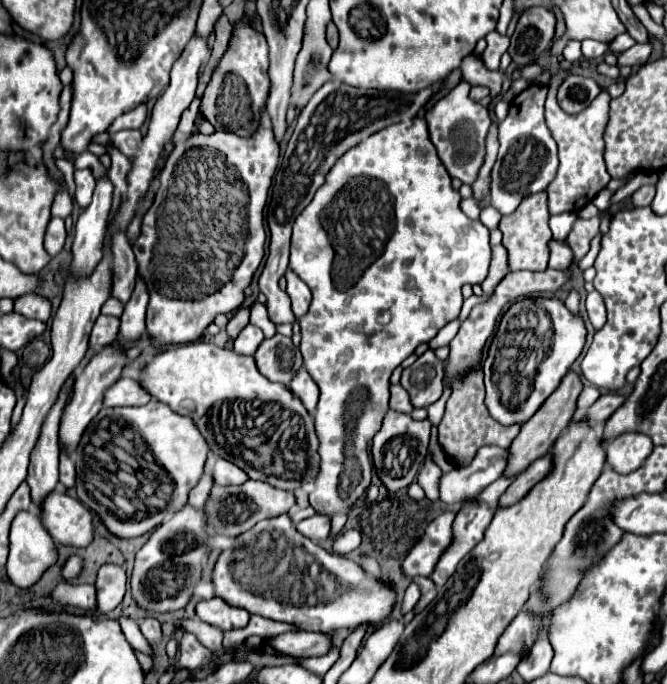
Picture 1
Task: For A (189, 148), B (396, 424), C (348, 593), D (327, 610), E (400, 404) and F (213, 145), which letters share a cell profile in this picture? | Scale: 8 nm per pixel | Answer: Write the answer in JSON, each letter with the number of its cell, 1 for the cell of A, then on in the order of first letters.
{"A":1,"B":2,"C":3,"D":3,"E":4,"F":1}

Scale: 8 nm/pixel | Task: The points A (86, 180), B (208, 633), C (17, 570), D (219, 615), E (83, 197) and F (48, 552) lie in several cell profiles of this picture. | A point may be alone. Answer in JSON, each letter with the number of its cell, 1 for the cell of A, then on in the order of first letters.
{"A":1,"B":2,"C":3,"D":4,"E":1,"F":3}

